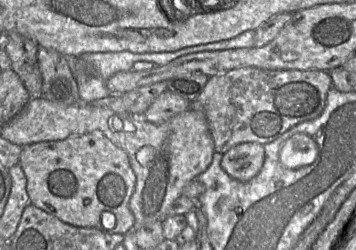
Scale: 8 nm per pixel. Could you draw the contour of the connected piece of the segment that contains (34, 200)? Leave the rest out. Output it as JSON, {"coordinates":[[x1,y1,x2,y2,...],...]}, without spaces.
{"coordinates":[[103,133,75,135,22,148,19,164,27,179,30,202,36,207,77,227,94,227,114,234,134,229,129,202,136,175,128,154]]}

